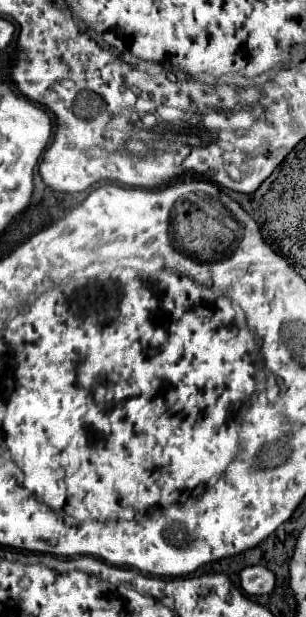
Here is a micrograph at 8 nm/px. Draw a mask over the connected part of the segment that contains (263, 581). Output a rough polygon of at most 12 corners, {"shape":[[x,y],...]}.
{"shape":[[249,566],[239,584],[249,596],[275,588],[275,576],[265,566]]}

